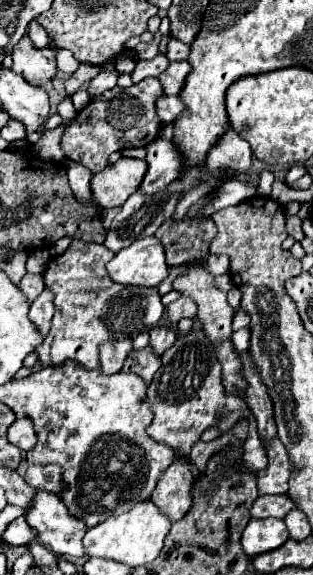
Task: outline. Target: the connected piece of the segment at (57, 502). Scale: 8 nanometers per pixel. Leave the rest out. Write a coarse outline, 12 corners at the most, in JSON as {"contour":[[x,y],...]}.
{"contour":[[37,491],[25,517],[53,553],[87,557],[87,525]]}

